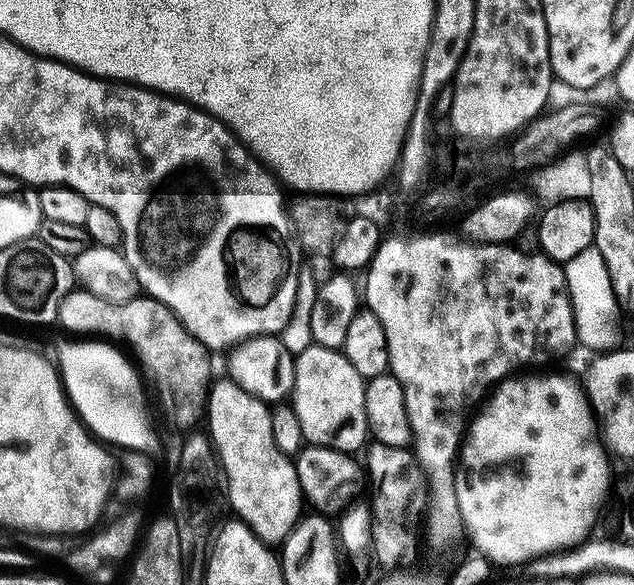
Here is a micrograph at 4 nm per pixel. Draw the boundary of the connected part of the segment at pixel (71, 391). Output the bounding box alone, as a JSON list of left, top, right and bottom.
[57,339,161,455]

